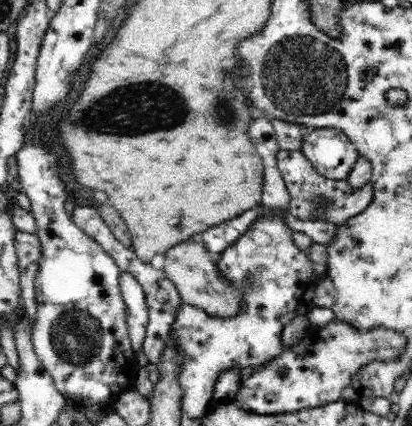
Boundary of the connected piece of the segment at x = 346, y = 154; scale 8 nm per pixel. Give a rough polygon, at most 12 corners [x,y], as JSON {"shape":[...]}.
{"shape":[[315,128],[301,152],[346,180],[360,156],[342,130]]}

